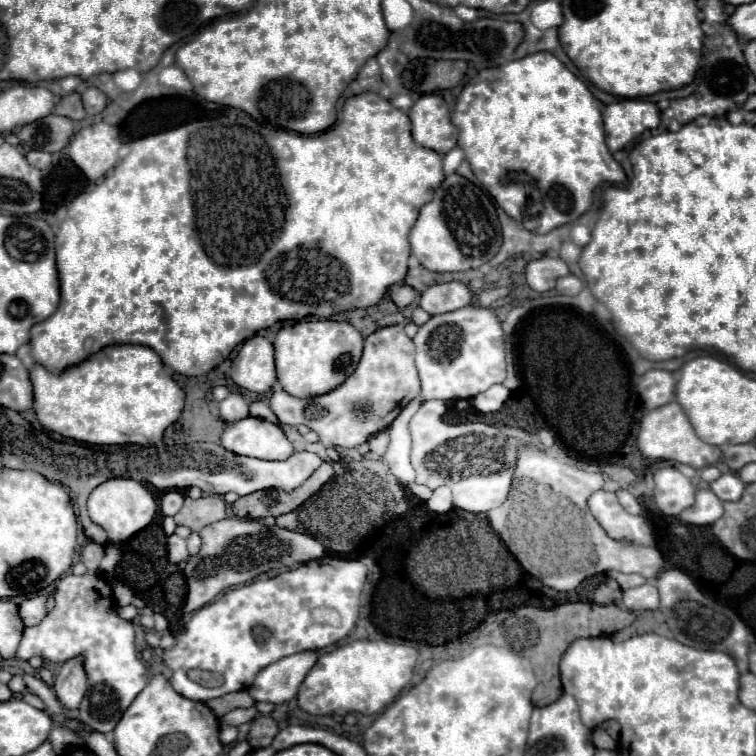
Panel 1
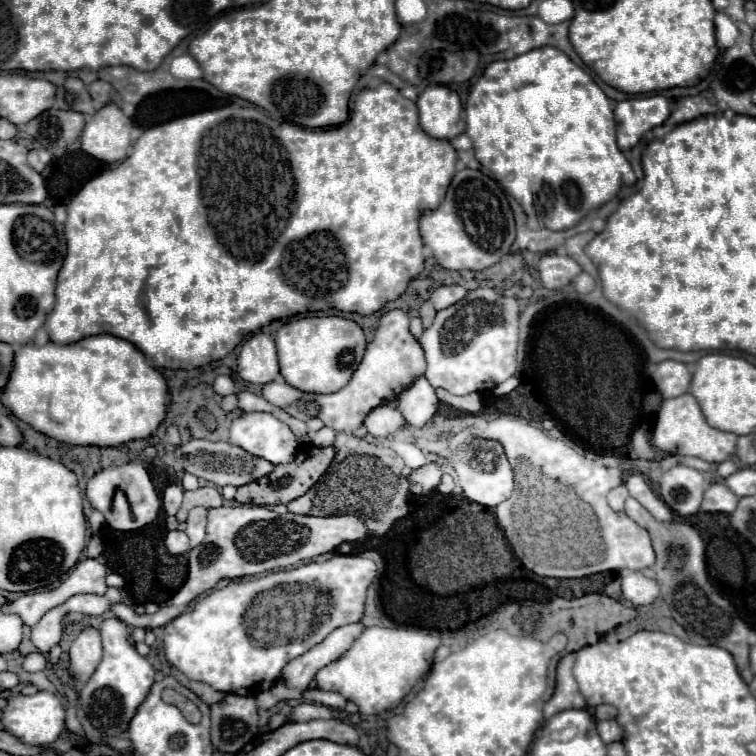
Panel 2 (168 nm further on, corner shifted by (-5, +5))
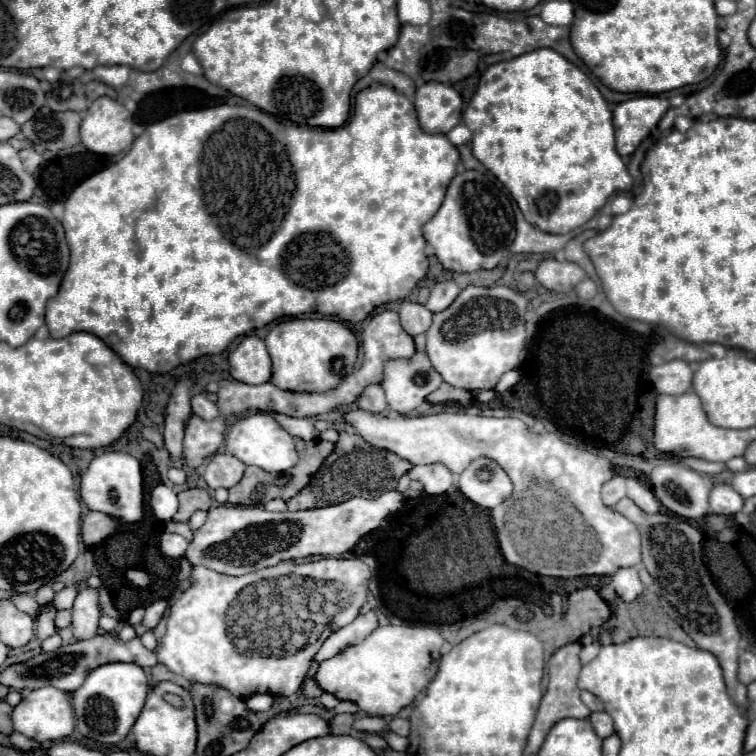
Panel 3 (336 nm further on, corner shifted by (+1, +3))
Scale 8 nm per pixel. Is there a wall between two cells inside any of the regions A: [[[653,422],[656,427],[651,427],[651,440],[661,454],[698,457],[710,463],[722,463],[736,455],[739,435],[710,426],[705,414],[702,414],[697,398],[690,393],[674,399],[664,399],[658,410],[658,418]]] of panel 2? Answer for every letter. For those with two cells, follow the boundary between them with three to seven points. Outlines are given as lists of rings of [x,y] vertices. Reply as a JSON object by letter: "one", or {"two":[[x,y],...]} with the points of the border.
{"A":"one"}

